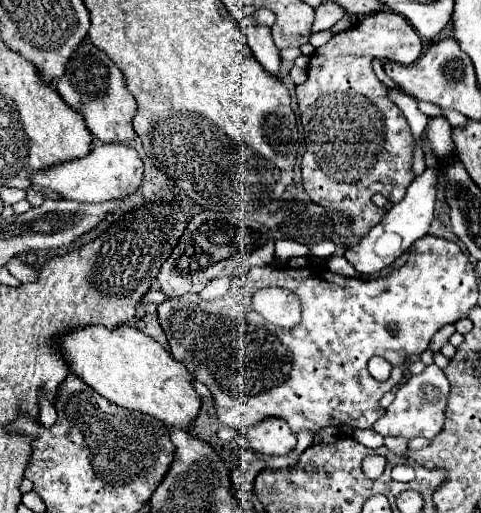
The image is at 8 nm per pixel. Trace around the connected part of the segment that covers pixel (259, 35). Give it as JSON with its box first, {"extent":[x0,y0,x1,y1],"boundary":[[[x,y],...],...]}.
{"extent":[239,16,281,76],"boundary":[[[251,16],[239,20],[239,28],[241,28],[243,34],[247,36],[255,60],[257,60],[257,62],[259,62],[271,76],[279,76],[281,58],[279,58],[279,50],[277,50],[277,46],[273,44],[271,30],[269,30],[267,26],[255,24]]]}

